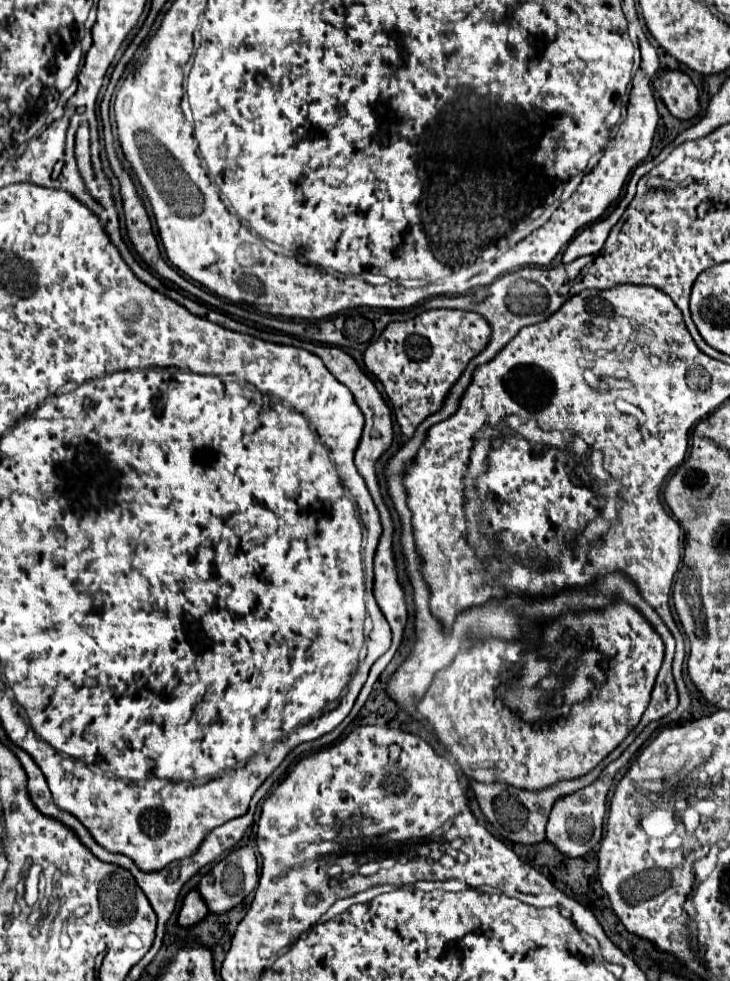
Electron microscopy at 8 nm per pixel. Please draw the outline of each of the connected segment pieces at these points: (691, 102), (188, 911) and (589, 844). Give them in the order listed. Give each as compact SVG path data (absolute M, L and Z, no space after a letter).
M667 71L663 77L655 79L653 87L673 117L689 121L701 113L699 91L689 75L681 71Z
M191 891L185 901L183 901L183 907L181 907L181 913L179 913L179 925L181 927L193 927L197 925L199 921L203 921L207 917L207 907L205 907L205 901L201 899L201 895L197 891Z
M607 771L601 773L601 779L597 779L593 785L583 787L581 791L567 795L559 799L549 815L547 823L547 841L565 857L583 857L587 855L599 841L601 841L601 827L605 819L605 809L607 809L607 793L613 785L613 779L609 777Z

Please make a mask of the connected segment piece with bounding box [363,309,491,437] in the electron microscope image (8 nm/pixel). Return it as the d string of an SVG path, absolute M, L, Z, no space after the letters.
M431 309L415 319L389 323L379 339L367 347L363 355L365 367L383 383L401 431L407 437L413 437L415 429L441 409L437 403L445 403L445 395L449 395L469 361L485 349L489 331L489 323L473 311Z

